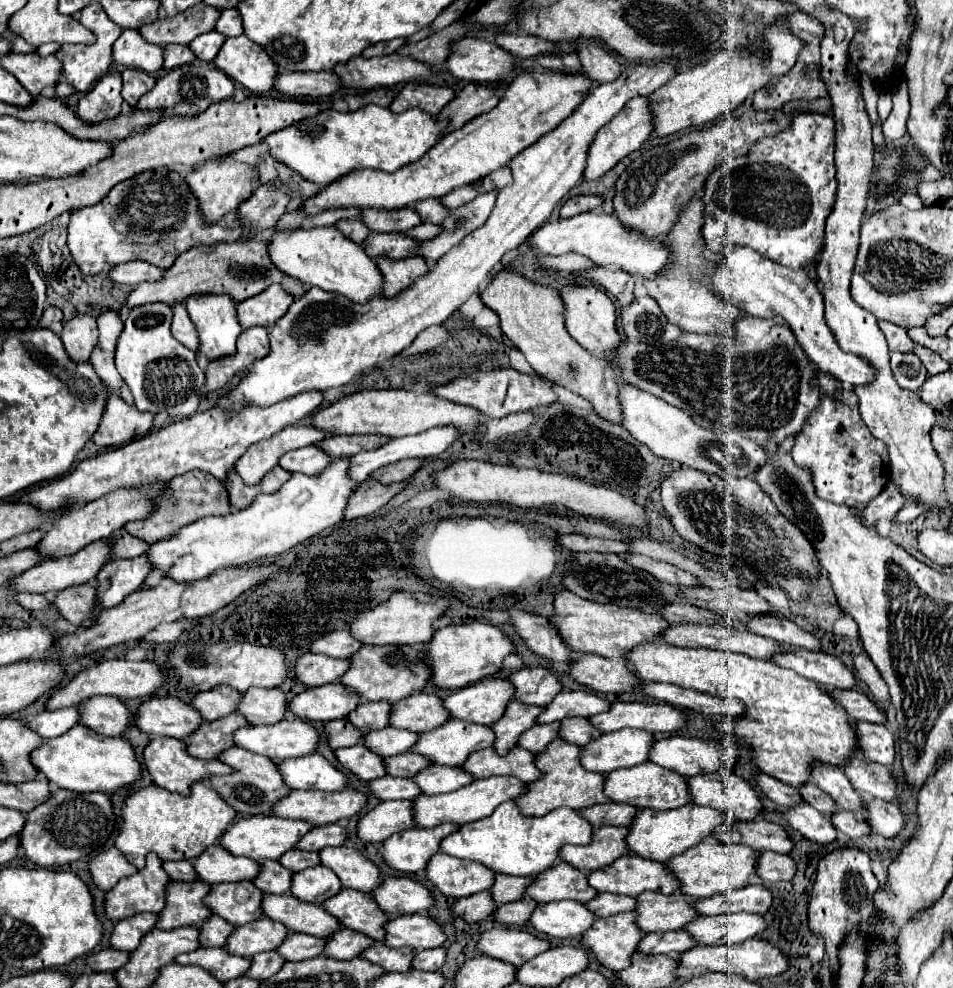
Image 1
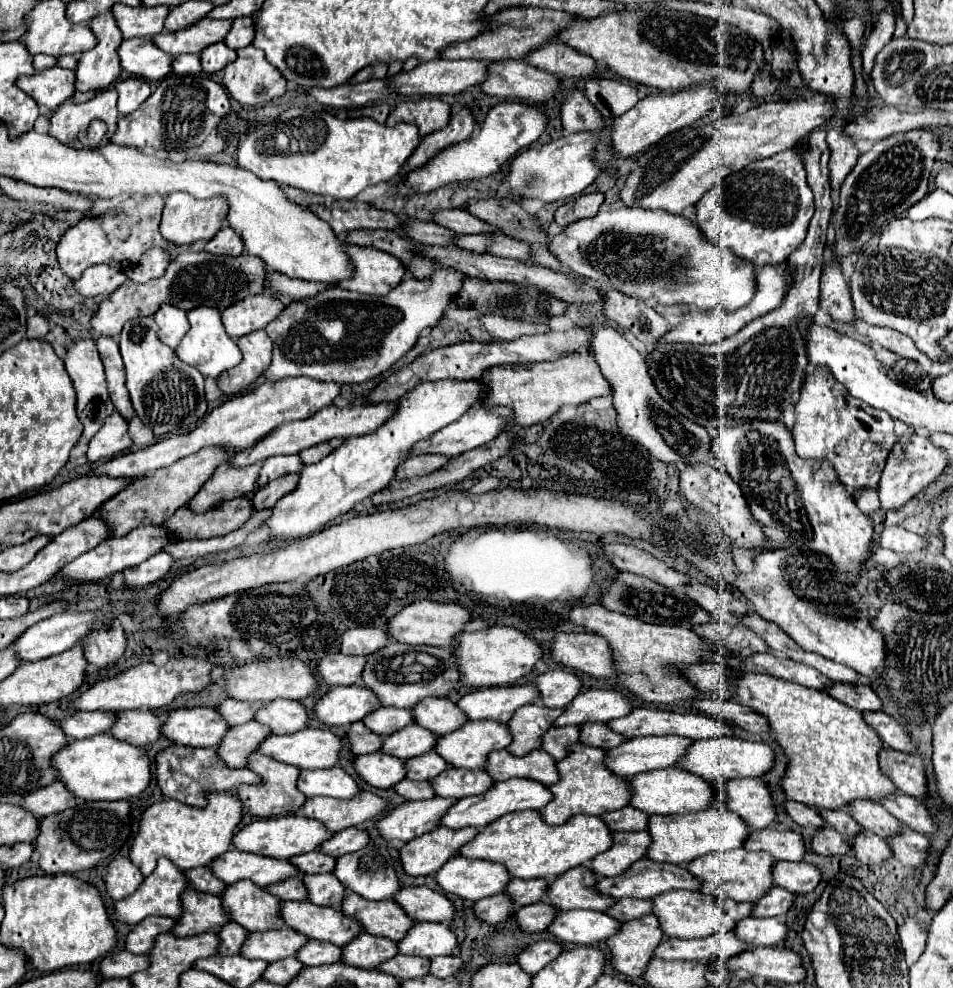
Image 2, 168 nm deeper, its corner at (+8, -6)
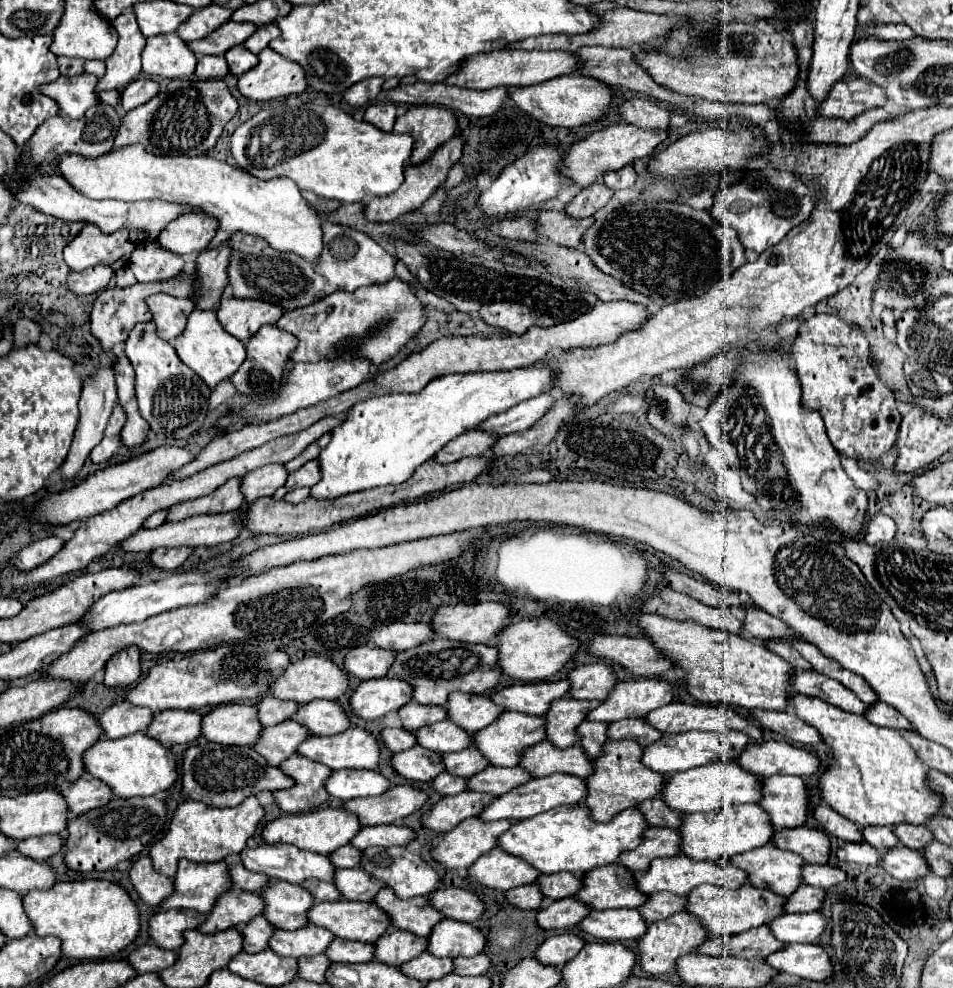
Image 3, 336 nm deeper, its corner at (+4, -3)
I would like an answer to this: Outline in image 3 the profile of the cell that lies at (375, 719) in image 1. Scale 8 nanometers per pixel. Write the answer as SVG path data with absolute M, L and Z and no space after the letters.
M406 703L406 707L402 707L398 711L402 727L406 731L416 731L418 727L430 725L430 723L438 723L446 719L446 709L444 707L430 707L430 705L420 705L420 703Z

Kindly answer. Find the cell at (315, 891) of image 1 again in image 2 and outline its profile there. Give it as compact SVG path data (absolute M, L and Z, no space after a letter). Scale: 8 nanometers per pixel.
M306 874L302 880L308 888L308 900L318 906L338 908L346 896L346 888L334 874Z

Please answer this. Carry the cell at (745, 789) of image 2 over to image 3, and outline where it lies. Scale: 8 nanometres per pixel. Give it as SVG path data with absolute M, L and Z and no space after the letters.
M772 775L762 779L762 797L758 805L770 815L774 829L800 827L806 821L808 793L800 777Z

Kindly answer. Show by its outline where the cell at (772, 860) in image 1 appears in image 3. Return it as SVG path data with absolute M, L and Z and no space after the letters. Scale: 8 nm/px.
M802 865L802 879L806 885L828 889L846 879L846 873L830 865Z

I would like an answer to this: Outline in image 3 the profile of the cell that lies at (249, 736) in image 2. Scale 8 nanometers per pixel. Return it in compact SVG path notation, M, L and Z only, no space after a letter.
M284 721L272 727L264 727L258 735L258 741L250 745L256 753L260 753L268 765L280 765L284 759L296 753L298 743L302 743L310 733L306 733L306 727L294 723L294 721Z

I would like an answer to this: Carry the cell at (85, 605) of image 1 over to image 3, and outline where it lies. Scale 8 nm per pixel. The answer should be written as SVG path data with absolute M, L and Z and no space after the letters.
M130 645L118 651L104 667L104 685L108 687L128 687L140 677L140 649Z

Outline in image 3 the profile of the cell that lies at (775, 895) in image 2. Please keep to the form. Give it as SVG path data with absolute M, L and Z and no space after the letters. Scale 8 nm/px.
M802 885L798 887L790 897L786 897L784 911L786 913L808 913L808 911L818 911L824 899L824 889Z

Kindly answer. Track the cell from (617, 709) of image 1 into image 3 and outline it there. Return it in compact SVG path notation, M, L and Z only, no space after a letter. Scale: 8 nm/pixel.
M670 703L664 707L658 707L654 711L650 711L646 717L650 727L662 731L662 733L682 733L682 731L742 731L752 739L762 739L762 729L748 717L732 711L727 705L697 705L686 703Z

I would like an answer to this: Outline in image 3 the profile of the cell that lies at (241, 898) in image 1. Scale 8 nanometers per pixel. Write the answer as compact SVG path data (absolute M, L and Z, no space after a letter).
M270 879L270 883L266 883L258 895L264 901L262 915L276 929L294 931L308 923L306 911L314 905L314 897L308 891L302 891L302 887Z

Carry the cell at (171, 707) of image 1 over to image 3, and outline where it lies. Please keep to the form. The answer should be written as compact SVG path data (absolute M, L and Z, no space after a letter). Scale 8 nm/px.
M218 705L202 717L202 737L220 745L250 745L260 729L252 705Z

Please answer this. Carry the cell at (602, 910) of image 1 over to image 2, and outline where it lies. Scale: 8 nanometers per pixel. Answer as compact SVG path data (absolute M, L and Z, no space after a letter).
M620 898L608 910L608 914L618 918L620 922L642 918L642 916L646 916L650 912L652 912L652 900L640 900L640 898Z

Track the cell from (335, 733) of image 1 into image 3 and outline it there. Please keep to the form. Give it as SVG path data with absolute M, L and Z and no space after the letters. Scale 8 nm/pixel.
M382 729L382 743L386 749L390 749L392 753L398 751L406 751L410 747L414 747L414 733L406 731L406 729Z

